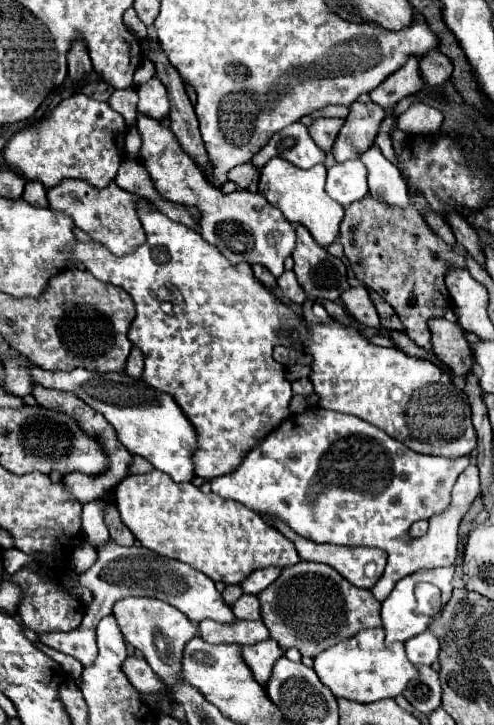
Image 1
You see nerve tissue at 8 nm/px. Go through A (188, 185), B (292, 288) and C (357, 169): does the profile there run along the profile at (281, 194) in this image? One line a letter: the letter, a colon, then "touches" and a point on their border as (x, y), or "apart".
A: touches (277, 208)
B: apart
C: touches (328, 194)

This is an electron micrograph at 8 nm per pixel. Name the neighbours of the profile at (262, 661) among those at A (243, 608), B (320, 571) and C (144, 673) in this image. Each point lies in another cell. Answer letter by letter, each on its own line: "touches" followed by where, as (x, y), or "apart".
A: apart
B: touches (277, 643)
C: apart

